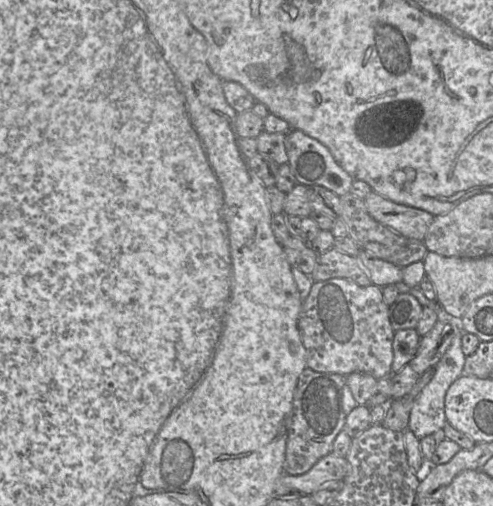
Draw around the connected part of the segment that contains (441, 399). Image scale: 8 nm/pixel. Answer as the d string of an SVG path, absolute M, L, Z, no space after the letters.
M457 331L455 333L450 346L434 366L433 377L412 402L408 429L414 433L418 440L443 430L447 423L445 417L445 395L450 385L463 374L466 356L462 352L461 339L464 333L467 332Z

